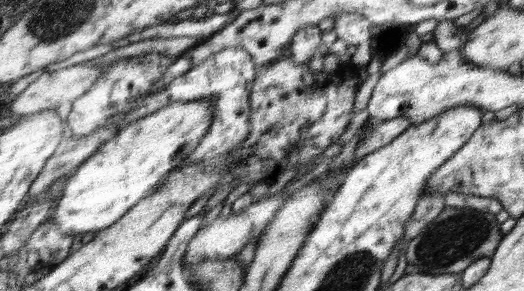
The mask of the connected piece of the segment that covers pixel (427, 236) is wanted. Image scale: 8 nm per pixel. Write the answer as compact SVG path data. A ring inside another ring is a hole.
M446 208L416 238L412 238L407 247L407 262L415 266L415 272L431 275L458 274L469 264L482 257L491 258L495 253L503 234L499 222L492 213L471 208Z

